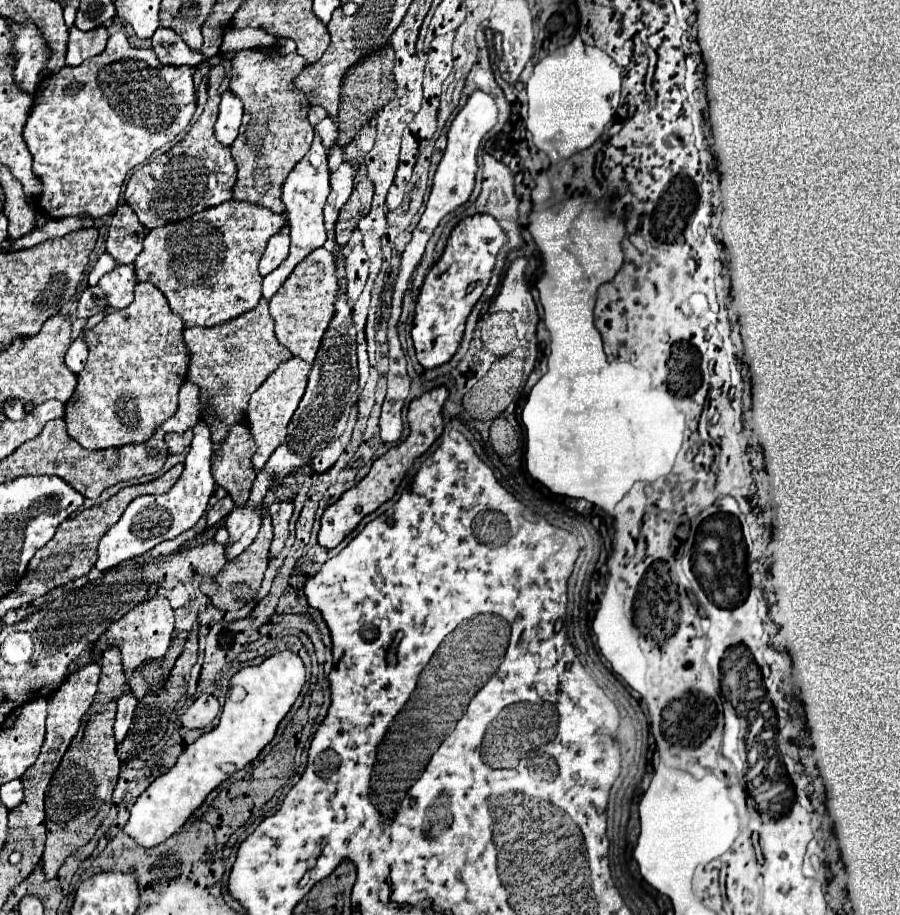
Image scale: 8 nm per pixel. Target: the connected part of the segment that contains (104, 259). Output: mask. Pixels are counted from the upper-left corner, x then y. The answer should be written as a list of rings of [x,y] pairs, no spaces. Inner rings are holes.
[[[105,252],[105,254],[101,254],[101,258],[97,260],[97,264],[93,266],[93,270],[91,270],[89,278],[87,278],[89,286],[97,286],[97,282],[101,280],[101,276],[105,276],[107,272],[111,272],[115,266],[117,266],[117,264],[115,264],[115,260],[113,260],[107,252]]]

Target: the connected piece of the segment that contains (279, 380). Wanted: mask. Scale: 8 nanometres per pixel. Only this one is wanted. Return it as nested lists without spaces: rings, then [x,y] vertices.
[[[289,358],[251,396],[251,402],[247,408],[247,420],[249,420],[251,436],[259,446],[255,456],[253,456],[255,470],[261,470],[265,466],[265,462],[269,460],[269,456],[275,452],[275,448],[283,444],[283,440],[287,436],[287,424],[289,424],[293,412],[297,410],[303,394],[305,394],[309,370],[311,370],[311,364],[303,362],[301,358]]]

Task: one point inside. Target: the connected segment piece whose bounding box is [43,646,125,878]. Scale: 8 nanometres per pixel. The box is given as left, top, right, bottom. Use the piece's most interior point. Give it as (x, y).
(78, 799)

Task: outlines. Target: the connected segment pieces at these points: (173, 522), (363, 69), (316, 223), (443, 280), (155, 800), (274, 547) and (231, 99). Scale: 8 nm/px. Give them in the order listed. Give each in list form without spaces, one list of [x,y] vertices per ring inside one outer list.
[[[199,422],[195,426],[195,436],[193,436],[187,460],[185,460],[185,470],[183,470],[181,478],[177,480],[177,484],[167,494],[139,496],[129,504],[129,508],[123,512],[121,520],[115,526],[111,526],[109,532],[99,542],[99,560],[95,564],[97,570],[103,572],[125,560],[143,556],[157,544],[171,540],[197,524],[197,520],[203,516],[203,512],[207,508],[213,488],[215,488],[215,480],[211,476],[211,456],[213,456],[211,446],[213,446],[211,432],[207,430],[207,426],[203,426]]]
[[[387,44],[379,50],[373,50],[369,56],[359,60],[351,70],[347,70],[345,78],[341,80],[341,104],[339,104],[339,116],[337,116],[337,128],[339,128],[339,138],[337,144],[343,148],[351,142],[353,134],[369,122],[379,108],[383,108],[395,94],[395,80],[393,80],[393,60],[395,52],[393,46]]]
[[[318,135],[314,137],[315,143],[312,144],[309,152],[301,158],[301,162],[291,170],[287,182],[283,184],[283,202],[287,206],[285,214],[287,214],[289,228],[291,228],[291,252],[289,252],[287,260],[283,262],[283,266],[279,266],[279,270],[273,270],[269,276],[263,278],[263,298],[267,298],[267,300],[271,300],[275,296],[275,292],[289,278],[293,268],[307,254],[311,254],[315,248],[321,248],[327,240],[327,232],[323,226],[323,206],[325,206],[325,200],[331,192],[329,190],[328,155],[320,137]]]
[[[489,214],[467,216],[453,228],[441,258],[427,272],[417,298],[411,338],[417,360],[423,368],[437,368],[449,362],[457,352],[463,338],[465,320],[487,288],[495,266],[495,256],[505,240],[507,236],[503,234],[503,228]]]
[[[289,650],[269,656],[259,666],[239,670],[231,678],[231,690],[227,694],[219,724],[189,744],[179,754],[175,766],[147,786],[147,790],[131,808],[131,818],[125,824],[125,832],[143,848],[153,848],[173,836],[205,802],[213,788],[217,788],[233,772],[253,762],[259,752],[273,740],[279,722],[295,704],[303,684],[303,662]]]
[[[275,500],[273,504],[269,504],[269,512],[271,512],[271,518],[273,518],[273,542],[271,542],[271,558],[275,558],[283,546],[285,546],[285,540],[289,538],[289,518],[293,514],[293,504],[291,502],[279,502]]]
[[[231,90],[221,94],[221,104],[219,104],[219,118],[215,124],[215,136],[223,144],[233,144],[233,140],[239,134],[243,118],[243,102],[239,96],[235,96]]]

